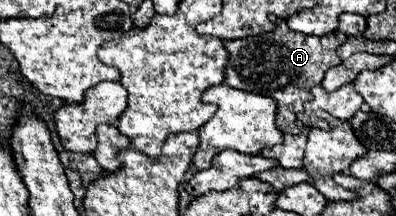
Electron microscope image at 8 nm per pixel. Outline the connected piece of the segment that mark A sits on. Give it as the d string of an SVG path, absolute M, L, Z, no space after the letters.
M275 20L277 30L253 38L241 38L241 40L227 40L225 46L229 50L229 62L227 62L227 84L245 90L255 92L263 96L271 96L277 100L277 128L289 134L297 134L297 112L303 112L305 96L309 96L309 90L317 84L321 84L325 72L343 60L337 56L337 48L345 44L347 36L343 32L333 32L327 36L311 36L293 32L285 20Z

